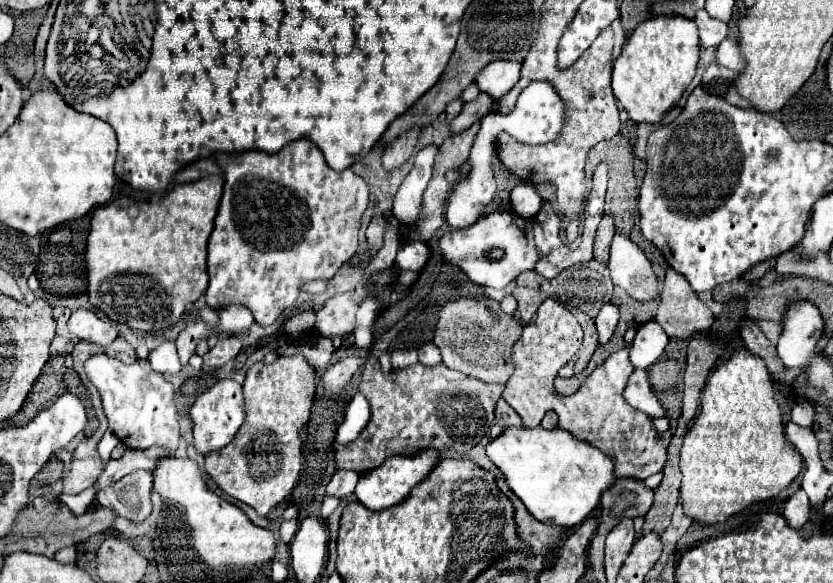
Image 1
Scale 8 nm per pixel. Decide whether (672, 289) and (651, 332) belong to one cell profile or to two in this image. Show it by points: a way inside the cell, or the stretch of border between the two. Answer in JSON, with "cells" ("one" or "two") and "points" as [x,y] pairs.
{"cells":"two","points":[[653,318],[663,327],[663,330],[665,330],[665,332],[672,337]]}

